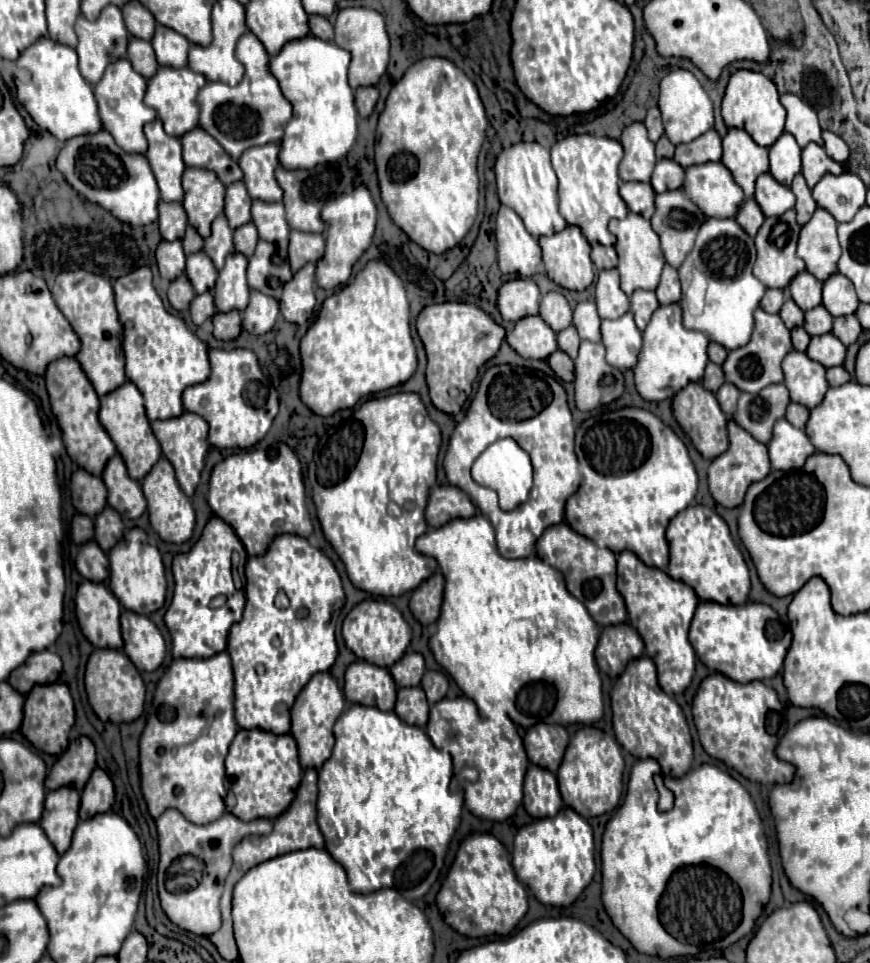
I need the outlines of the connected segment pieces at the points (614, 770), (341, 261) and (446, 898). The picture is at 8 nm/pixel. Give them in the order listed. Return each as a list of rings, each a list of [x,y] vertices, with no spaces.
[[[583,726],[571,738],[565,750],[565,758],[557,770],[557,782],[563,802],[575,808],[575,812],[579,812],[583,818],[593,818],[611,812],[621,798],[623,768],[625,762],[617,740],[599,728]]]
[[[359,184],[353,192],[329,200],[321,210],[321,218],[327,224],[325,256],[317,262],[315,280],[321,288],[335,288],[335,286],[345,284],[349,280],[353,264],[369,248],[369,244],[373,240],[373,232],[375,232],[377,208],[375,208],[375,202],[373,202],[367,186]]]
[[[471,834],[457,848],[447,878],[437,892],[437,906],[443,920],[459,934],[507,937],[527,912],[527,892],[511,868],[505,846],[491,834]]]

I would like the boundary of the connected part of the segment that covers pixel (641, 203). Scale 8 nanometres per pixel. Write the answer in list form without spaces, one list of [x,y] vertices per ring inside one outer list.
[[[621,182],[619,194],[625,200],[629,212],[643,218],[651,218],[655,212],[655,190],[645,182]]]

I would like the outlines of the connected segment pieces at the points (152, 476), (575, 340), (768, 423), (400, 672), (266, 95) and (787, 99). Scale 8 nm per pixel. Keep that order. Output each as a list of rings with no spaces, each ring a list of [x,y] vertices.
[[[159,458],[157,464],[147,472],[147,476],[141,480],[141,488],[147,500],[147,512],[149,512],[149,522],[153,530],[161,536],[165,542],[187,542],[193,534],[195,528],[195,512],[191,506],[191,500],[183,494],[175,480],[175,472],[171,468],[171,462],[167,458]]]
[[[569,326],[569,328],[561,330],[561,332],[557,332],[557,346],[559,346],[559,350],[563,350],[569,358],[575,358],[575,356],[577,356],[579,344],[581,344],[581,340],[579,340],[579,336],[577,336],[577,332],[575,332],[575,326]]]
[[[771,384],[757,394],[743,392],[733,420],[745,428],[755,440],[767,444],[773,436],[773,424],[785,416],[789,392],[785,384]]]
[[[407,652],[399,662],[395,662],[389,668],[397,688],[405,688],[405,686],[419,686],[423,672],[425,672],[425,664],[423,664],[423,656],[417,652]]]
[[[245,32],[237,40],[237,60],[245,66],[243,80],[237,86],[223,82],[207,82],[197,96],[199,102],[199,126],[211,134],[231,158],[239,158],[247,148],[267,142],[279,142],[283,138],[285,124],[291,120],[291,104],[285,100],[277,80],[269,72],[269,56],[251,32]]]
[[[781,94],[781,104],[787,110],[785,132],[793,134],[801,148],[805,148],[809,142],[815,142],[821,146],[823,144],[821,126],[813,108],[801,98],[797,98],[795,94]]]

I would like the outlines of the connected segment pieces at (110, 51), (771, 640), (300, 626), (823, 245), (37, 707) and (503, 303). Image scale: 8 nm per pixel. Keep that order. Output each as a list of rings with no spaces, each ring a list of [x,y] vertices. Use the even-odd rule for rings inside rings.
[[[109,4],[107,8],[103,8],[103,12],[99,14],[97,20],[87,20],[85,16],[79,16],[77,24],[75,24],[75,32],[79,36],[79,44],[77,44],[77,54],[79,54],[79,70],[81,76],[91,82],[97,84],[99,76],[103,76],[103,68],[107,68],[107,64],[111,64],[111,60],[119,60],[119,56],[127,54],[127,42],[129,42],[129,32],[123,24],[123,16],[121,10],[113,4]]]
[[[699,602],[691,622],[689,642],[709,670],[723,672],[727,678],[745,684],[773,678],[783,668],[785,654],[791,646],[791,632],[781,624],[777,612],[761,602],[745,602],[739,606]]]
[[[279,534],[273,538],[265,554],[249,556],[245,566],[245,610],[243,618],[231,626],[227,652],[233,662],[235,674],[235,718],[239,728],[259,728],[273,734],[287,734],[291,728],[289,712],[309,678],[317,672],[325,672],[333,666],[337,656],[335,626],[327,626],[335,604],[345,602],[341,578],[333,562],[319,550],[313,548],[305,538],[295,534]],[[277,590],[283,590],[291,602],[287,610],[279,610],[273,604]]]
[[[817,208],[815,216],[811,216],[811,220],[801,228],[797,256],[805,262],[807,272],[817,280],[825,280],[837,272],[837,260],[841,256],[837,222],[827,210]]]
[[[37,684],[25,698],[25,712],[23,712],[21,732],[23,736],[37,748],[47,754],[63,754],[69,744],[69,732],[75,722],[75,708],[69,688],[65,684]]]
[[[515,278],[497,290],[497,308],[503,320],[517,322],[523,316],[533,316],[539,312],[539,288],[531,278]]]

